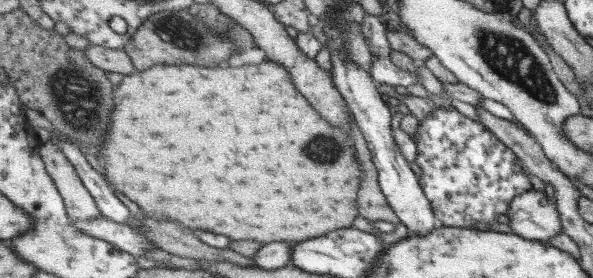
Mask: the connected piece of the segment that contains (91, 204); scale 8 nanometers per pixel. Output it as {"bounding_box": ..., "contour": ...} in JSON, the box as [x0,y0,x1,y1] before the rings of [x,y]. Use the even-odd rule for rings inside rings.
{"bounding_box":[40,140,104,220],"contour":[[[49,140],[40,147],[40,150],[50,176],[55,180],[54,183],[65,200],[69,218],[86,220],[104,217],[94,196],[86,188],[76,167],[70,162],[68,155],[60,149],[60,145]]]}

